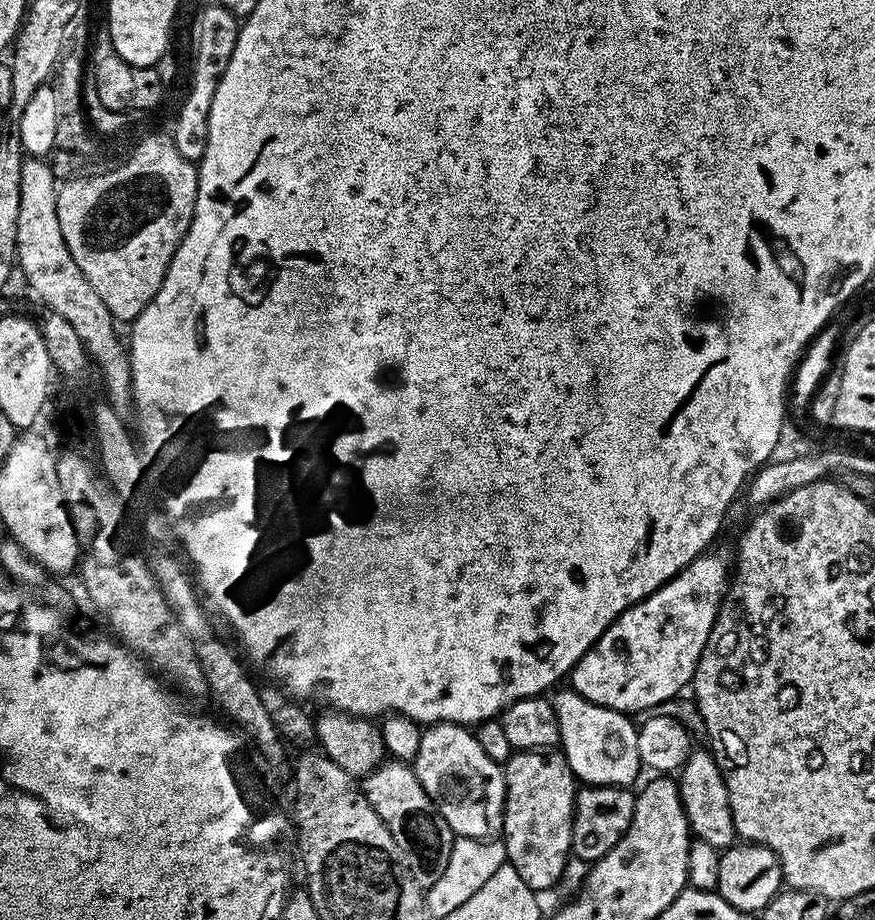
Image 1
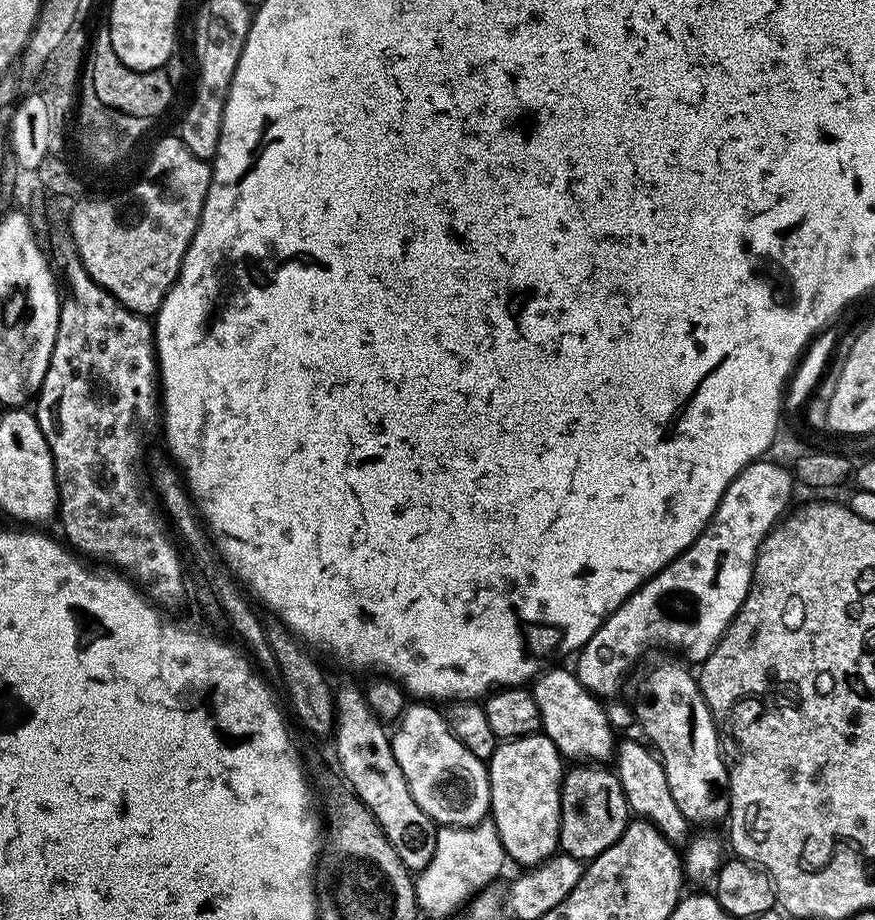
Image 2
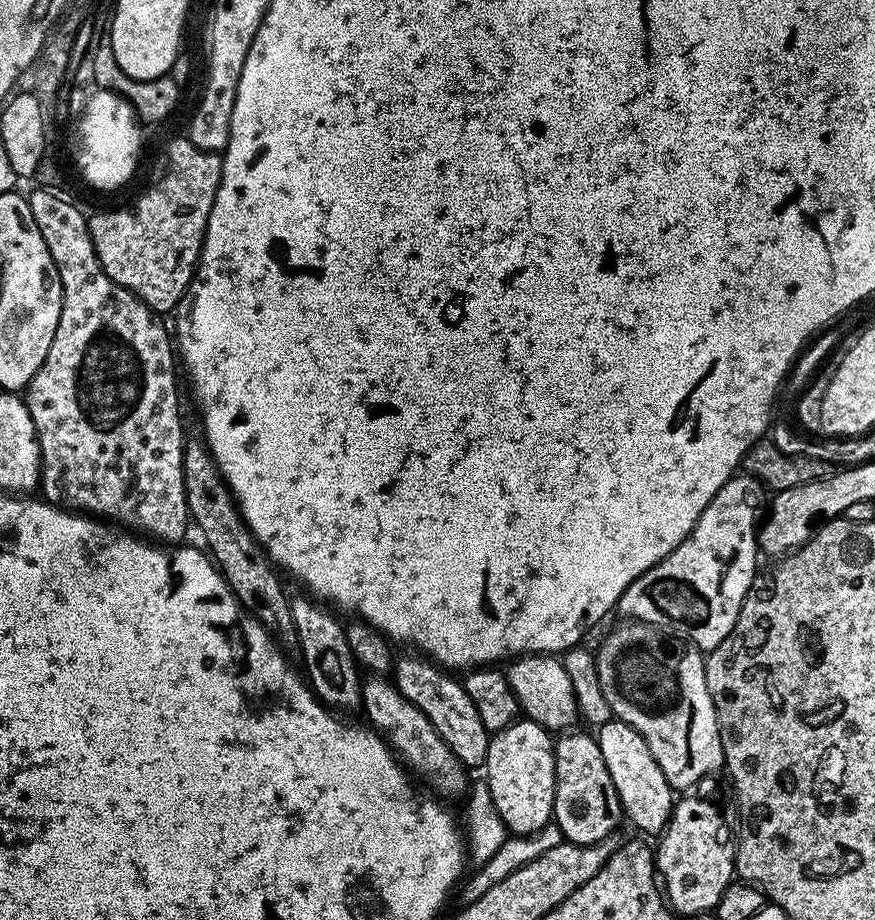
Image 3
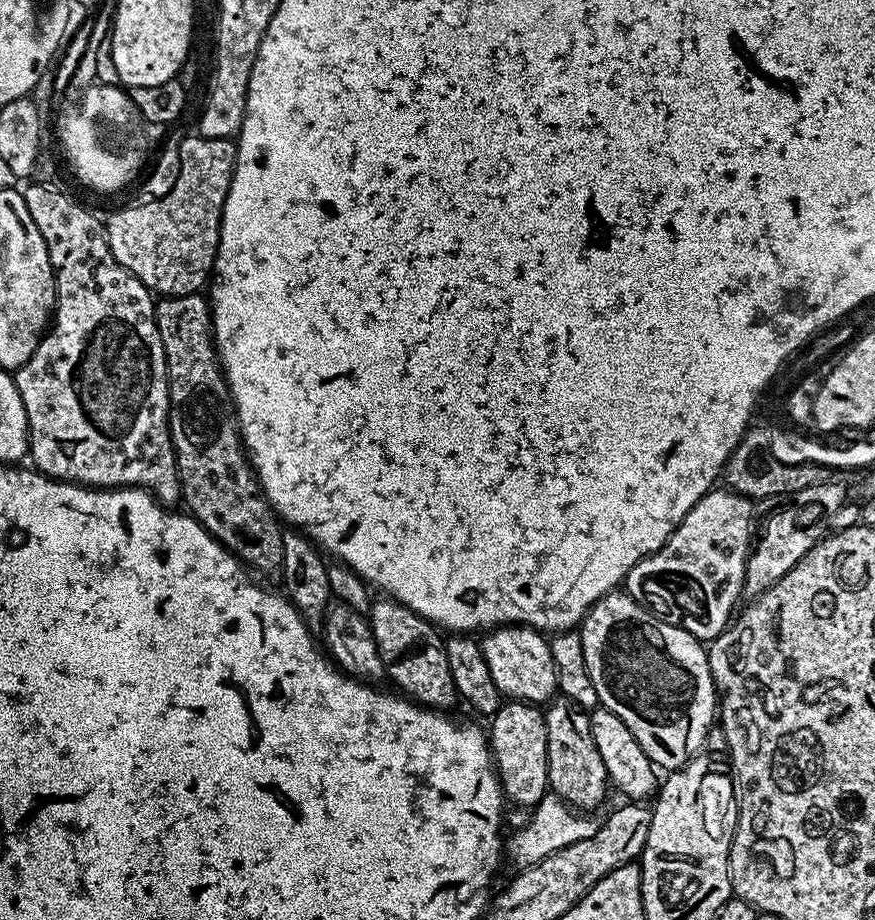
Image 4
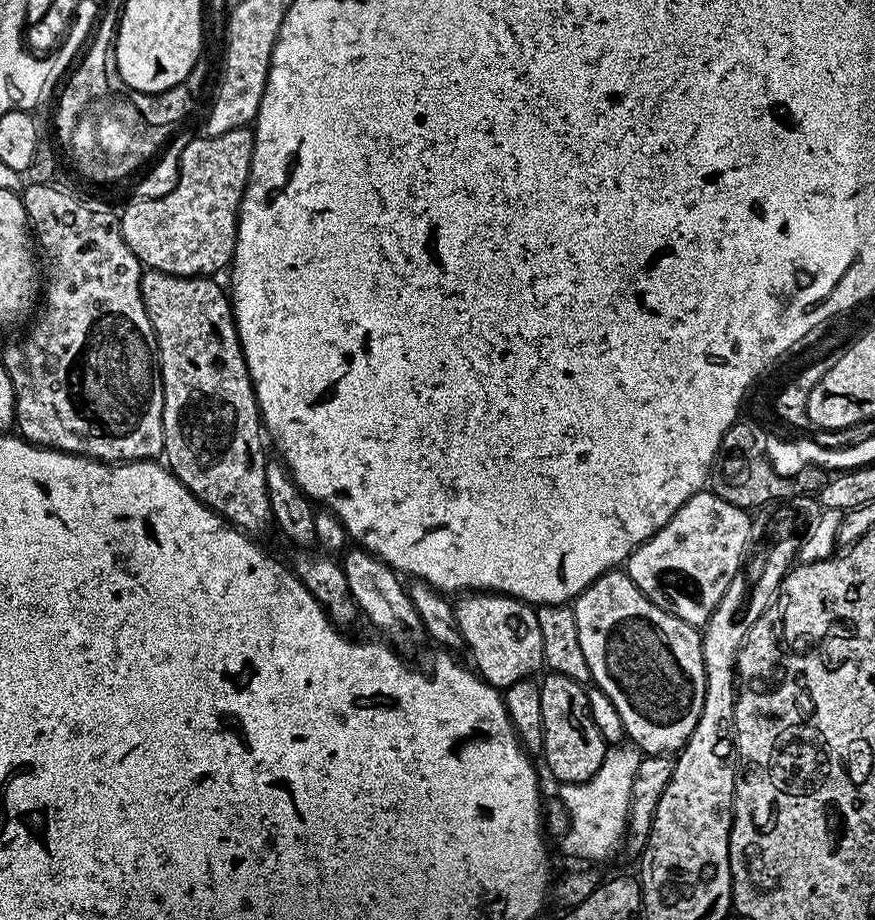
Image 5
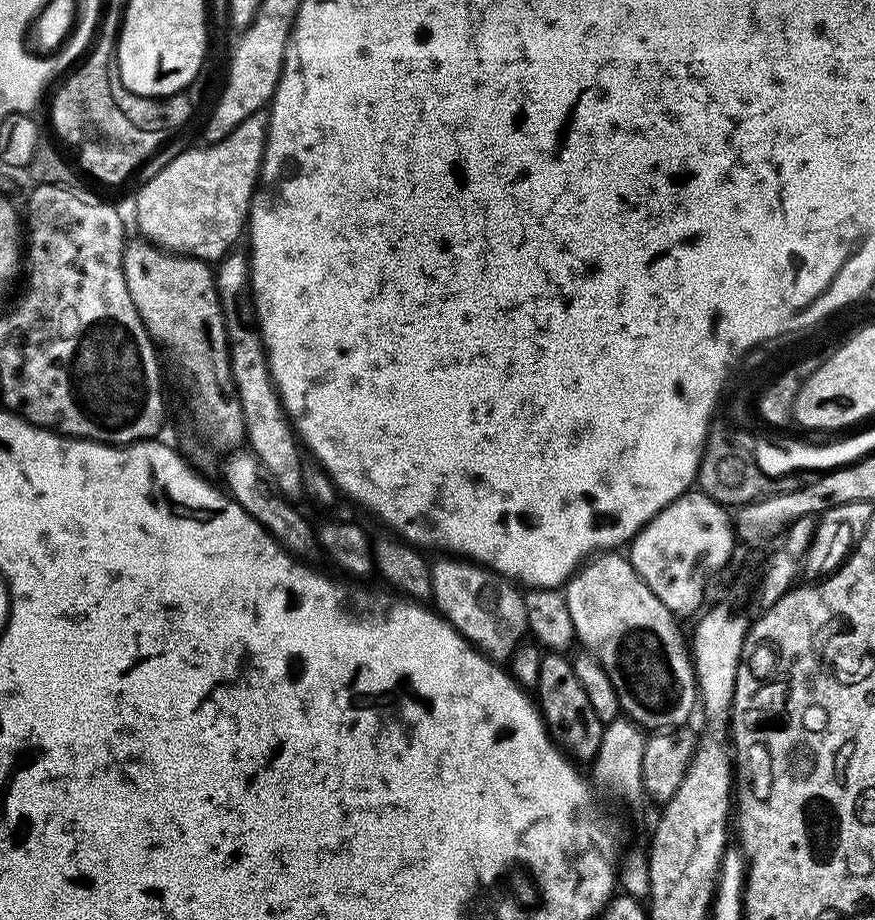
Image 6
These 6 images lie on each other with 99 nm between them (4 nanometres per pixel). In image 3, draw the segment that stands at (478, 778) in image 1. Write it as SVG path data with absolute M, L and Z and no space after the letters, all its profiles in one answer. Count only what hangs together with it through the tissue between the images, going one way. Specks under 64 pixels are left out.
M369 675L363 681L360 698L362 712L368 715L367 723L388 741L393 753L413 773L416 771L422 779L429 780L440 792L453 792L462 797L465 795L470 780L469 777L464 777L464 765L446 746L446 742L442 742L438 730L430 726L430 718L426 718L426 714L422 714L422 710L414 706L414 702L410 702L400 693L391 679Z

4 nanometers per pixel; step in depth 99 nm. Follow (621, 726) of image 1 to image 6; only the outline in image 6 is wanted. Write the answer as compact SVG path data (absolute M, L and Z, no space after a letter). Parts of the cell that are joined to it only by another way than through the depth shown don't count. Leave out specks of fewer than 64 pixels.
M455 554L433 559L431 603L470 643L497 662L507 661L525 643L530 629L524 592L502 572Z

